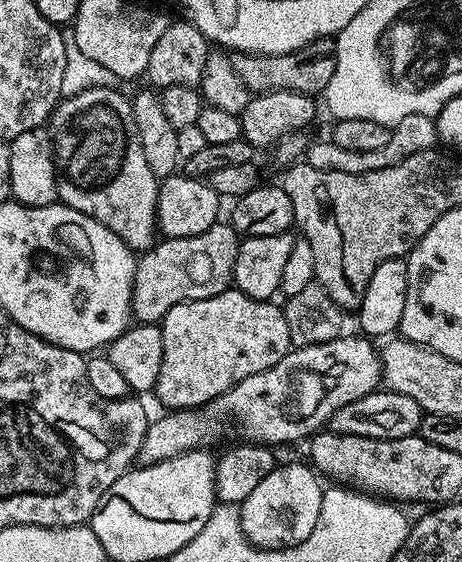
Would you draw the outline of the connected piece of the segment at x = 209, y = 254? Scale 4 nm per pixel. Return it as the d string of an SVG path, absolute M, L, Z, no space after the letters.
M218 221L211 229L207 229L207 233L199 233L195 237L179 237L178 239L162 238L154 243L137 261L135 281L133 282L132 318L138 324L160 324L161 318L175 305L189 303L192 299L210 299L219 293L230 290L238 242L239 236L232 226L228 222Z

